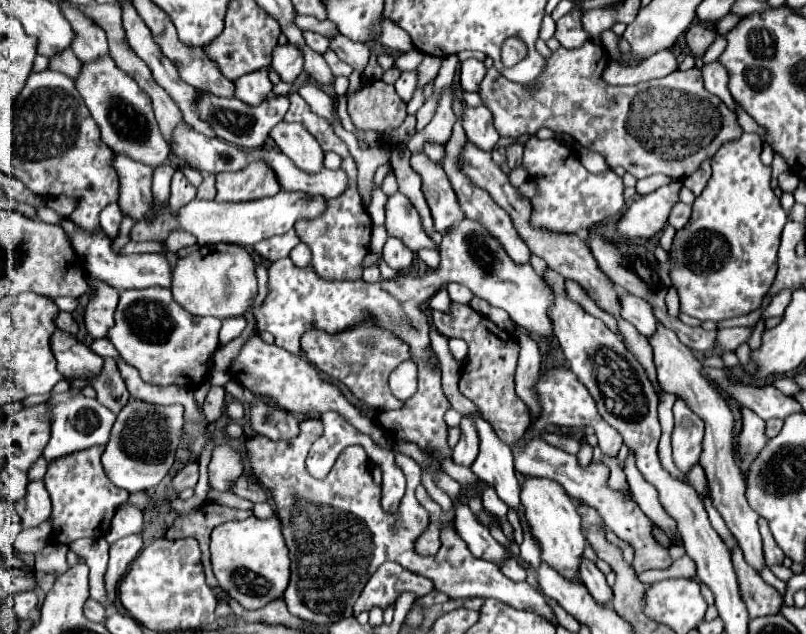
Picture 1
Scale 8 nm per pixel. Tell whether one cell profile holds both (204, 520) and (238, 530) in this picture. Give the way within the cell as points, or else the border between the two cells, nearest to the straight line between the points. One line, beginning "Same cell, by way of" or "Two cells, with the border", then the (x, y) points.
Two cells, with the border (221, 588), (211, 564), (209, 544), (212, 531), (224, 523), (241, 521), (253, 516)

